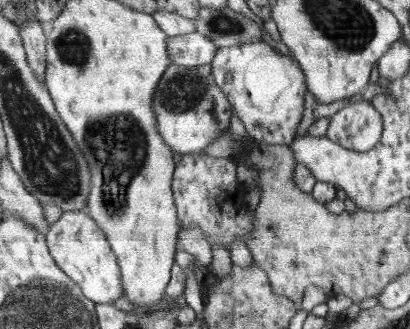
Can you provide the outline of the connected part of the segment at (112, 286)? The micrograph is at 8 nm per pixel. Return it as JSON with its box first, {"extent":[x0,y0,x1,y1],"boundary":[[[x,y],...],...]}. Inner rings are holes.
{"extent":[46,209,123,304],"boundary":[[[86,209],[64,212],[57,223],[51,224],[46,235],[50,252],[59,267],[77,282],[86,296],[96,304],[111,304],[123,296],[122,268],[111,247],[107,234]]]}

